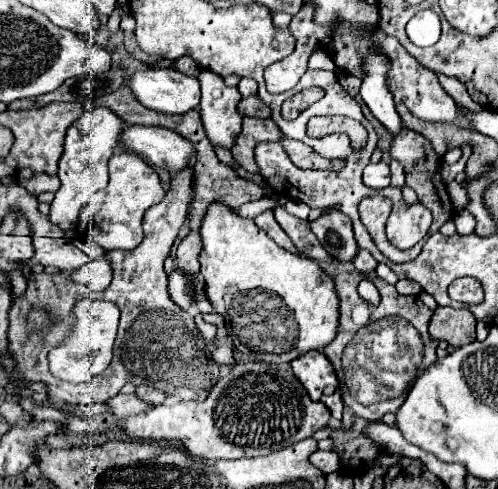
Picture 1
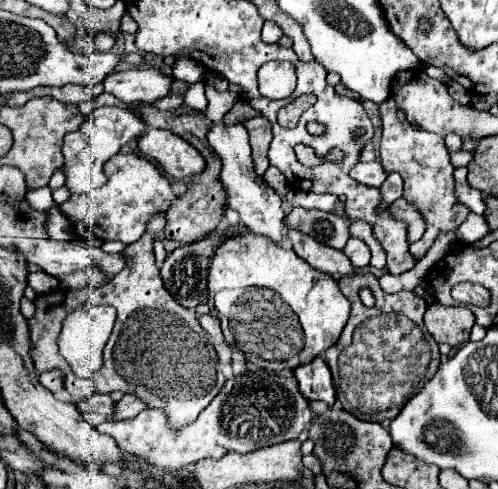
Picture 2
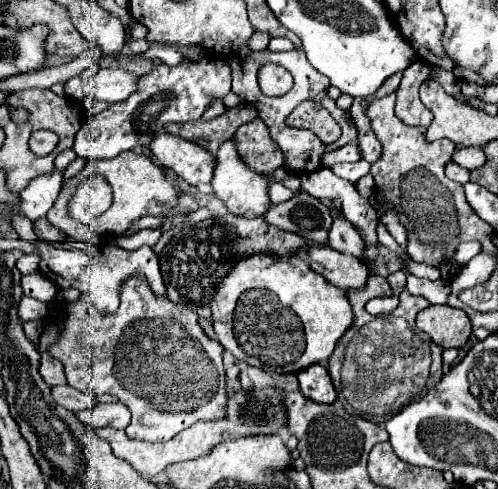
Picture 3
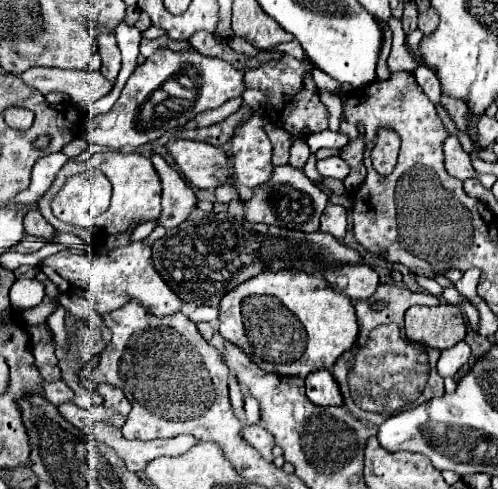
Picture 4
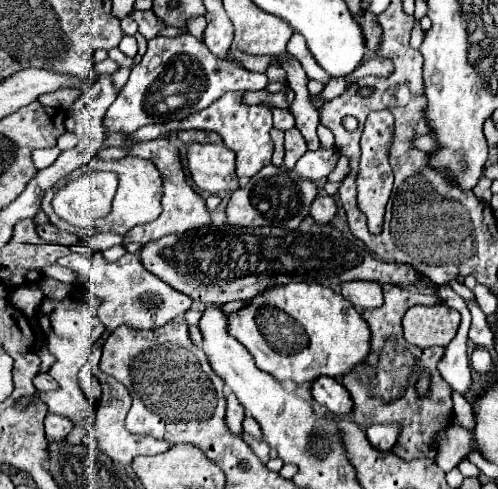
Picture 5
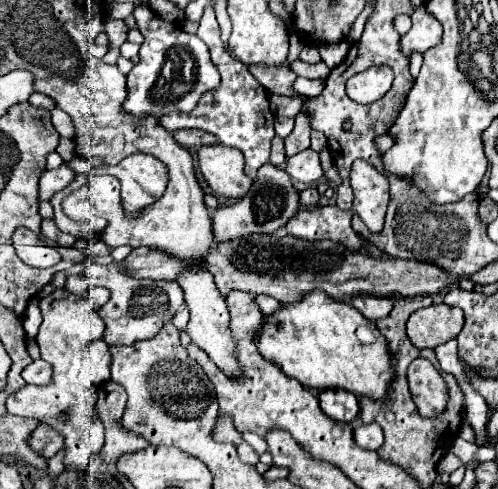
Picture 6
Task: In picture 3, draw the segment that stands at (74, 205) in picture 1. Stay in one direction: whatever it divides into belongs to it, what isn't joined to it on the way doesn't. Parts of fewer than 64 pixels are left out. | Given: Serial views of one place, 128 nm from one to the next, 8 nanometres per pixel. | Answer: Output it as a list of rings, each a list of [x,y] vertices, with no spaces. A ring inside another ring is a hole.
[[[204,57],[200,62],[186,62],[186,64],[178,64],[178,66],[166,66],[166,64],[158,64],[154,68],[154,72],[144,76],[144,88],[140,88],[140,92],[134,92],[128,100],[120,102],[120,104],[112,104],[108,110],[96,114],[96,116],[88,116],[82,122],[82,128],[76,134],[74,146],[72,150],[82,156],[86,162],[90,160],[102,160],[102,158],[114,158],[124,150],[132,150],[136,146],[148,146],[152,138],[156,138],[158,134],[164,132],[164,126],[170,122],[190,122],[190,120],[198,120],[204,110],[208,108],[212,98],[224,98],[230,92],[230,72],[228,66],[220,60],[209,60]]]

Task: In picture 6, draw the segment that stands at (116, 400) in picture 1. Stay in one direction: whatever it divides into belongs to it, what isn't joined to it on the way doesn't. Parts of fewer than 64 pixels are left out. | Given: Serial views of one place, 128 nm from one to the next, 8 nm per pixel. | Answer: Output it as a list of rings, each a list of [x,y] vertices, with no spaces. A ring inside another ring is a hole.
[[[34,360],[28,368],[24,368],[22,376],[28,384],[44,386],[44,384],[50,384],[50,380],[52,380],[52,366],[44,360]]]

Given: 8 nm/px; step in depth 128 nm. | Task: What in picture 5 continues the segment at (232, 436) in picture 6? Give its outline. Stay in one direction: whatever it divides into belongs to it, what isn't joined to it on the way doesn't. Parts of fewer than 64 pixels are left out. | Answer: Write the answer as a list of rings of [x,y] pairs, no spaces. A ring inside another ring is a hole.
[[[230,392],[228,394],[228,410],[226,410],[226,422],[230,432],[242,434],[242,420],[244,420],[244,406],[238,404],[238,398]]]

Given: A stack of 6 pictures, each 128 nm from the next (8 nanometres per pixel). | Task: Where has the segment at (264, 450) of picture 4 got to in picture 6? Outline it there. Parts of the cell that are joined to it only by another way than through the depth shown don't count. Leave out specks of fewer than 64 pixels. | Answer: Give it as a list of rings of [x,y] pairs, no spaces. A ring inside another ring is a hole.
[[[245,441],[237,446],[237,452],[239,459],[244,463],[255,465],[259,462],[259,456]]]

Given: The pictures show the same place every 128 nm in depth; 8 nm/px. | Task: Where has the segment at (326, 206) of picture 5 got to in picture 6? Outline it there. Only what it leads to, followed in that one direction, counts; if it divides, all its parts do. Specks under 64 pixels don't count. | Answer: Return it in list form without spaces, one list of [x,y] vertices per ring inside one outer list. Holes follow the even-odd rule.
[[[306,188],[300,192],[300,200],[304,206],[318,206],[318,200],[320,200],[320,194],[316,188]]]

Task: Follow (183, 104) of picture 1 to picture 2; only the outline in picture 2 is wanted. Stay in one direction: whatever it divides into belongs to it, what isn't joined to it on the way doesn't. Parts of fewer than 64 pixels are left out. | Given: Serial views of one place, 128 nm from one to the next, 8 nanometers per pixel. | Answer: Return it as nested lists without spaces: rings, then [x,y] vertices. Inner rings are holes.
[[[132,68],[110,74],[102,84],[122,102],[154,104],[172,92],[172,80],[158,68]],[[196,82],[196,84],[188,86],[188,90],[184,94],[184,104],[190,106],[190,108],[198,108],[198,110],[206,108],[206,96],[204,96],[202,82]]]

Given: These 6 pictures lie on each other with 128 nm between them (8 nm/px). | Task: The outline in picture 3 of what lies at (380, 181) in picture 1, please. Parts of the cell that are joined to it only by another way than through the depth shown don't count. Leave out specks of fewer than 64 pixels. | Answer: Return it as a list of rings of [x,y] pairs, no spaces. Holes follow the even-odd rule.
[[[360,160],[360,162],[354,162],[354,164],[334,164],[332,166],[332,172],[344,180],[350,180],[350,182],[358,182],[362,176],[366,176],[370,172],[370,162],[366,160]]]

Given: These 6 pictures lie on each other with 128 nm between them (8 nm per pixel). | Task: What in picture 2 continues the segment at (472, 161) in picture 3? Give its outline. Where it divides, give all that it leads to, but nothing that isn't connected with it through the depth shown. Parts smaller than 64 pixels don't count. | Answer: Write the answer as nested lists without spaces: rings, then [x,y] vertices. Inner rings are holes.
[[[458,150],[458,152],[452,152],[450,154],[450,160],[454,164],[454,168],[460,168],[460,166],[468,166],[472,162],[472,152],[464,152],[464,150]]]

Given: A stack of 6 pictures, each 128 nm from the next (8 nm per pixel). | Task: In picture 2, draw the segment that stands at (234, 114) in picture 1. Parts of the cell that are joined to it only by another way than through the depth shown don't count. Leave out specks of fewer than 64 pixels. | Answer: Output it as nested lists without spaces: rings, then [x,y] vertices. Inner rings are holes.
[[[206,74],[202,76],[204,88],[206,88],[206,98],[208,106],[204,110],[206,118],[210,118],[210,130],[206,134],[208,144],[218,152],[222,158],[222,184],[226,186],[228,192],[228,206],[234,208],[240,214],[242,224],[254,232],[254,234],[264,234],[272,238],[274,242],[282,240],[284,234],[284,212],[282,212],[282,198],[260,178],[252,172],[252,156],[250,156],[250,144],[248,144],[248,132],[242,124],[224,124],[224,114],[234,106],[238,96],[230,90],[218,92],[214,86],[206,84]]]

